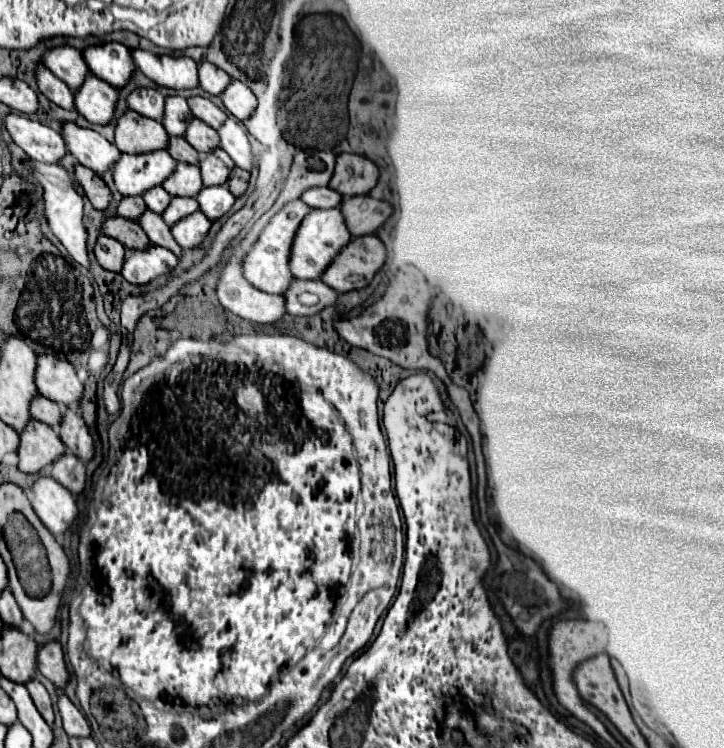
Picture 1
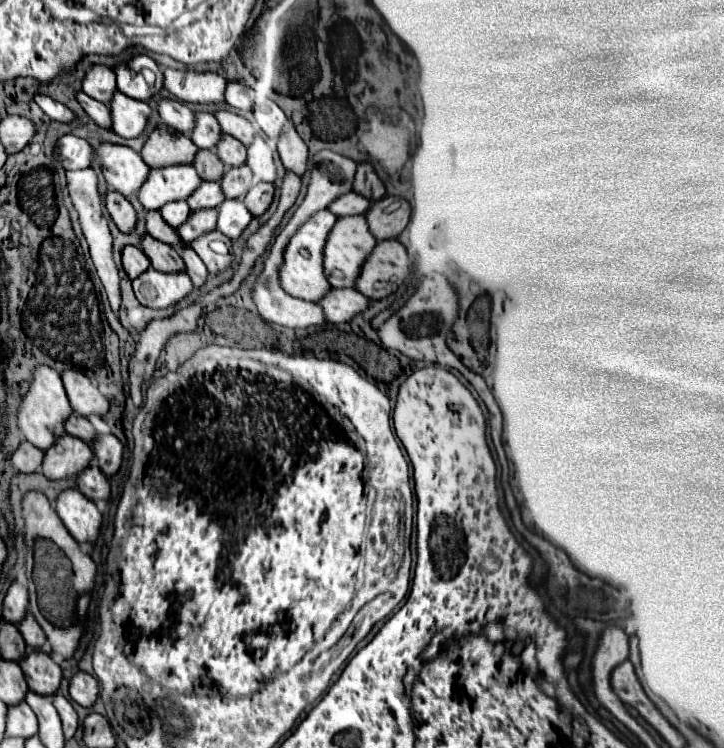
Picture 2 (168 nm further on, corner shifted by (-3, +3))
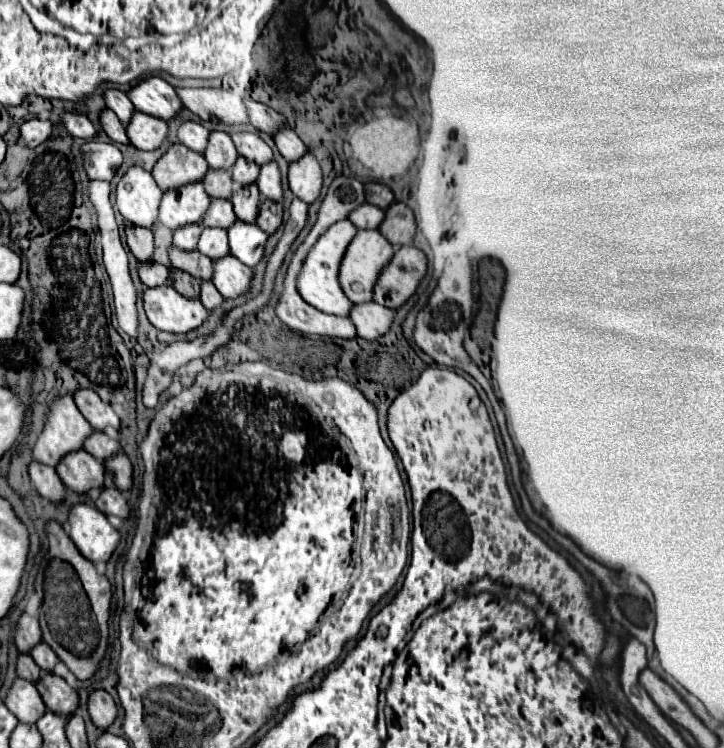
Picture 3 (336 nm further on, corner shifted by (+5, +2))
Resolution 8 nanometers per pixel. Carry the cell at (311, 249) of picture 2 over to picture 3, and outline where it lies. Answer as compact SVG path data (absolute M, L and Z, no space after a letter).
M349 220L337 222L333 224L325 236L321 236L321 240L313 246L309 258L303 264L303 270L299 274L297 280L297 288L301 292L301 296L315 306L317 310L325 312L325 314L335 314L335 316L349 316L351 306L355 306L345 294L343 288L339 286L339 262L343 260L343 254L347 252L347 246L351 244L351 238L355 238L357 228L351 226Z

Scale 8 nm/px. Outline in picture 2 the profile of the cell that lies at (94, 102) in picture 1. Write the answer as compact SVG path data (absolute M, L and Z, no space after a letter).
M115 91L109 101L109 113L111 113L111 129L125 137L137 137L143 133L147 117L151 115L151 107L143 101L135 101L121 91Z

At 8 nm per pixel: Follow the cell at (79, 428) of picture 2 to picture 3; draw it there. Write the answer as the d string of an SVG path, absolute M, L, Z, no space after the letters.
M93 432L85 442L85 450L93 454L99 462L105 462L107 458L115 456L121 450L121 446L119 446L119 440L107 436L105 432Z

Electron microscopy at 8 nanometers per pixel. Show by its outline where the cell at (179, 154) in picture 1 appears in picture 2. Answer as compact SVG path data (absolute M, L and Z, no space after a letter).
M199 149L199 153L195 153L193 167L201 179L209 179L209 181L219 181L225 171L225 165L219 161L219 157L207 149Z

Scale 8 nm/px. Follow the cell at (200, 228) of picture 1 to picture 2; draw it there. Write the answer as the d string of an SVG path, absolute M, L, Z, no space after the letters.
M217 229L199 235L189 247L201 257L211 273L223 271L231 263L231 241Z

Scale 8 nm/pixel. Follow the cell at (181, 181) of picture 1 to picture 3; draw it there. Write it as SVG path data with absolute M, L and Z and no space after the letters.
M213 198L211 200L211 210L207 212L205 216L205 226L215 226L215 228L223 228L227 230L229 222L237 220L235 212L231 210L231 202L229 200L219 200L219 198Z

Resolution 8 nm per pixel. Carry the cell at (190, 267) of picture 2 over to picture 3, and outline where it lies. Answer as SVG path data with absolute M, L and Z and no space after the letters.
M201 282L201 304L207 310L215 310L223 304L223 296L219 294L219 290L215 290L215 286L211 286L211 282Z

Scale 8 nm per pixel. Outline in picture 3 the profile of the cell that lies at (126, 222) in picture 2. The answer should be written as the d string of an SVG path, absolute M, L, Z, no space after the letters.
M127 222L127 244L139 262L153 262L153 234Z

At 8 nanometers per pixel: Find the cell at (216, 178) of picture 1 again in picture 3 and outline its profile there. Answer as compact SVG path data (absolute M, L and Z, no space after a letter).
M257 184L237 188L237 190L233 192L231 202L233 202L235 214L237 214L239 220L255 224L257 214L259 214L259 204L263 202L263 200L261 200L261 194L259 194L259 190L257 190Z

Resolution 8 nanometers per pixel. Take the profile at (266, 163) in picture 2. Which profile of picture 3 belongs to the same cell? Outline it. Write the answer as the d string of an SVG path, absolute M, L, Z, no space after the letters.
M275 162L263 164L259 182L257 182L261 194L273 202L283 202L283 188L281 188L281 172Z

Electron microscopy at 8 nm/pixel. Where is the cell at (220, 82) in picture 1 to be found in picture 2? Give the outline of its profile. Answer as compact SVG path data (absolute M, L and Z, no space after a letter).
M227 81L227 89L225 89L225 101L235 107L235 109L243 109L243 111L251 111L251 89L243 83L237 81Z

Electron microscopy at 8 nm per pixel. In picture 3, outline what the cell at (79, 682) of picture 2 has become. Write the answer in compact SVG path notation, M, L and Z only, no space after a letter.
M95 690L89 694L89 714L97 728L107 730L117 720L119 708L105 690Z

